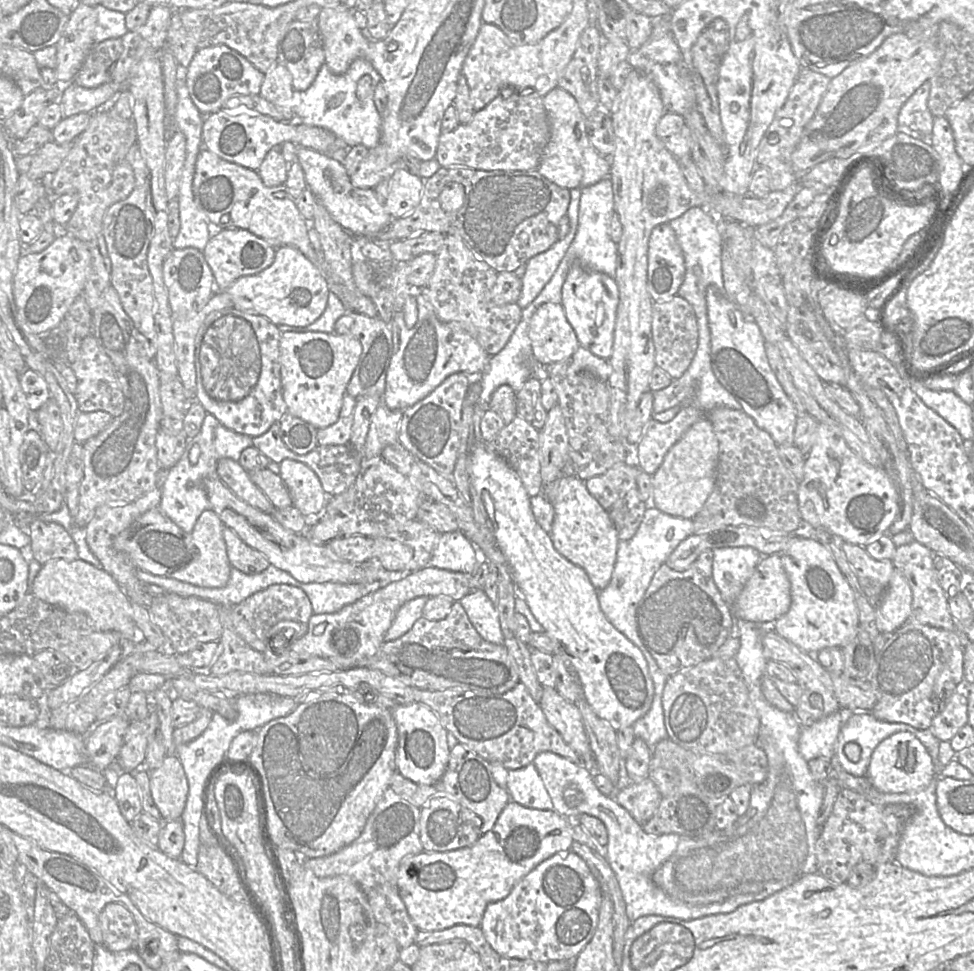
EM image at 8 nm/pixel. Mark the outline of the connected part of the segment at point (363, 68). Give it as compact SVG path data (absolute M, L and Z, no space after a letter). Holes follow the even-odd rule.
M363 57L353 60L348 70L340 75L332 73L325 63L307 90L294 91L295 119L303 124L321 127L332 132L347 147L362 144L370 150L378 145L381 136L382 115L378 112L373 100L374 90L380 82L379 73ZM364 76L370 77L370 87L368 94L362 99L357 96L356 91L358 82Z

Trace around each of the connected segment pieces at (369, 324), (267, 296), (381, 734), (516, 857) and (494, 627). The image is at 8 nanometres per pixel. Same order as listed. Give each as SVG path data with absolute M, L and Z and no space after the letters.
M347 312L336 321L333 332L338 335L353 336L362 344L362 354L347 385L346 395L356 399L362 396L382 395L391 359L399 348L398 326L395 323L385 322L379 317Z
M292 246L276 248L273 263L263 271L237 279L225 291L231 296L236 310L265 317L276 325L305 327L324 312L328 283L318 267Z
M317 698L299 701L290 714L271 720L256 731L256 743L248 758L262 777L267 805L268 832L278 849L288 849L303 858L313 859L333 854L361 835L368 818L389 788L390 779L396 772L397 727L391 710L382 706L363 704L352 698Z
M510 801L499 815L493 828L485 834L480 835L479 839L472 846L448 852L421 852L417 855L406 857L400 863L397 874L397 882L400 896L406 906L407 912L413 924L419 931L439 931L456 925L479 927L484 912L490 903L506 898L513 887L541 862L545 861L556 853L570 851L571 845L574 843L573 825L575 823L575 819L562 816L555 810L531 809L516 802Z
M474 589L458 602L464 608L473 627L484 640L493 644L503 644L499 613L483 590Z

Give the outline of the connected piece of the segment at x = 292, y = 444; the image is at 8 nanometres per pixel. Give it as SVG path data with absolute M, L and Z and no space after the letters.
M287 414L275 424L280 428L285 445L294 453L306 454L319 446L317 440L319 429L308 422Z

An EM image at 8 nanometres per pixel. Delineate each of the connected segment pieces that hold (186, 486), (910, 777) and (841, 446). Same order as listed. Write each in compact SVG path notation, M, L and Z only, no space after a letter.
M207 413L201 431L188 439L183 456L168 471L161 470L159 473L157 488L161 491L161 500L158 508L183 531L190 533L199 516L210 510L204 481L219 479L216 471L218 460L227 458L238 462L242 451L252 446L253 437L224 427L214 415Z
M899 732L886 738L872 752L865 777L883 793L915 792L926 788L937 776L936 766L923 744L911 733Z
M819 422L816 440L806 455L804 475L798 487L798 505L803 524L827 530L863 547L887 535L900 510L897 490L886 471L867 463L848 446L837 427L823 422Z

